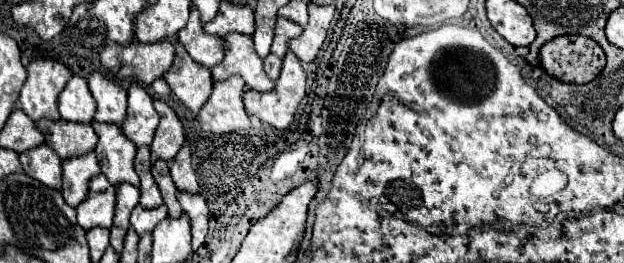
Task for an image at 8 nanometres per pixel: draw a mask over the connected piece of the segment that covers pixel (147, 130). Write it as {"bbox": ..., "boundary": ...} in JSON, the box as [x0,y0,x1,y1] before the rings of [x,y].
{"bbox":[122,84,158,144],"boundary":[[[130,84],[128,88],[128,112],[122,124],[124,134],[136,144],[150,144],[154,138],[154,130],[158,126],[158,114],[152,106],[150,94],[140,84]]]}

